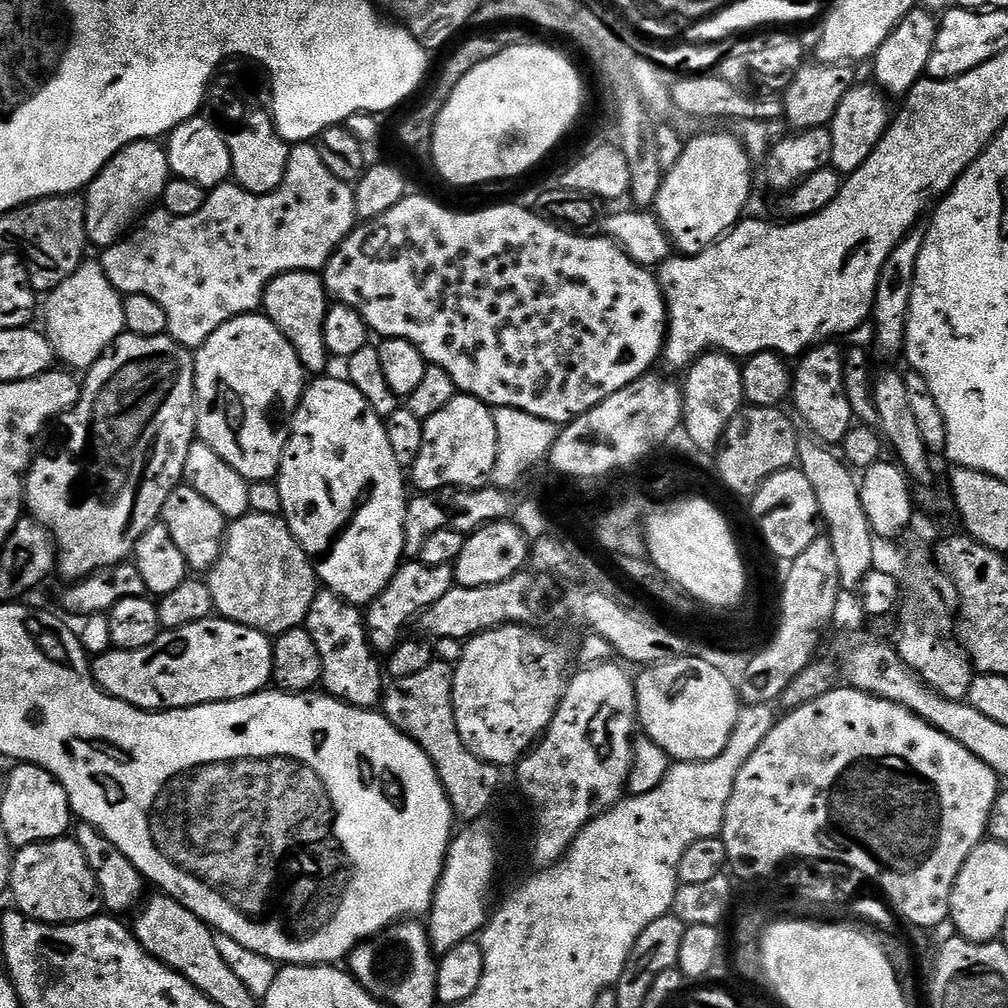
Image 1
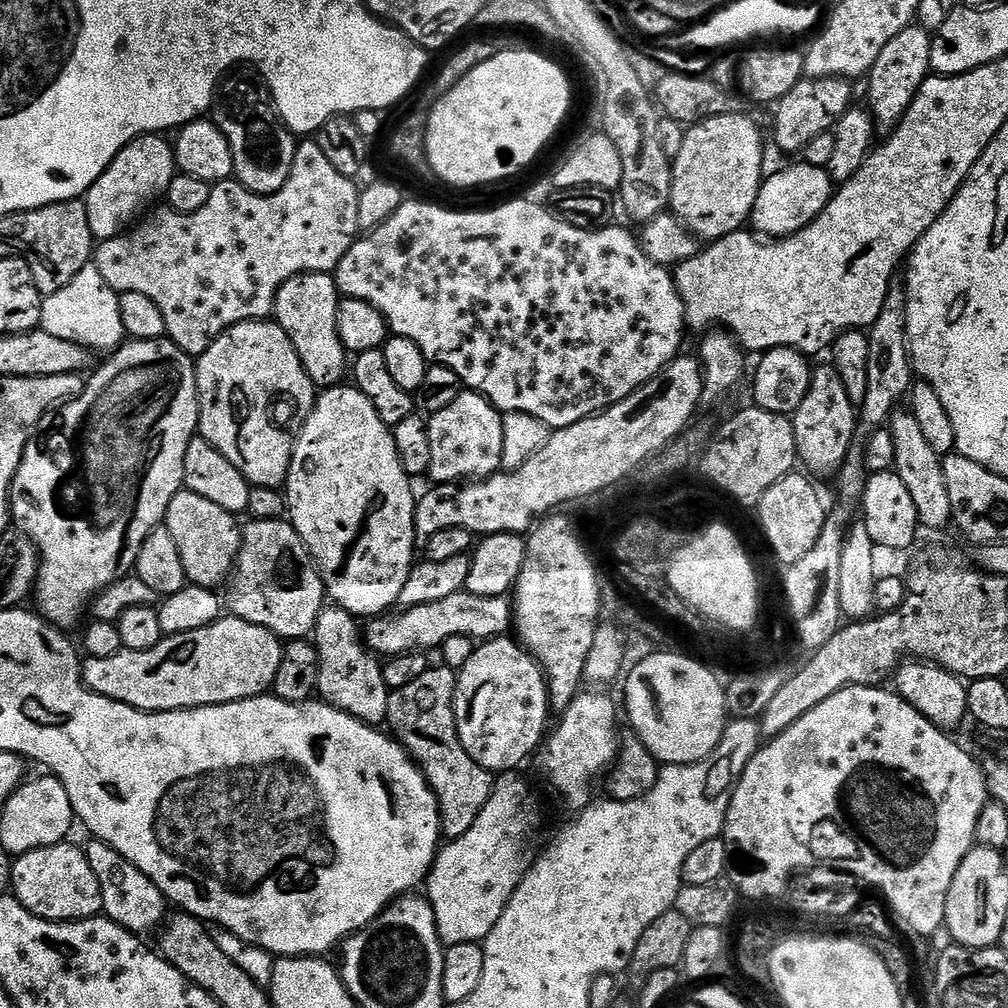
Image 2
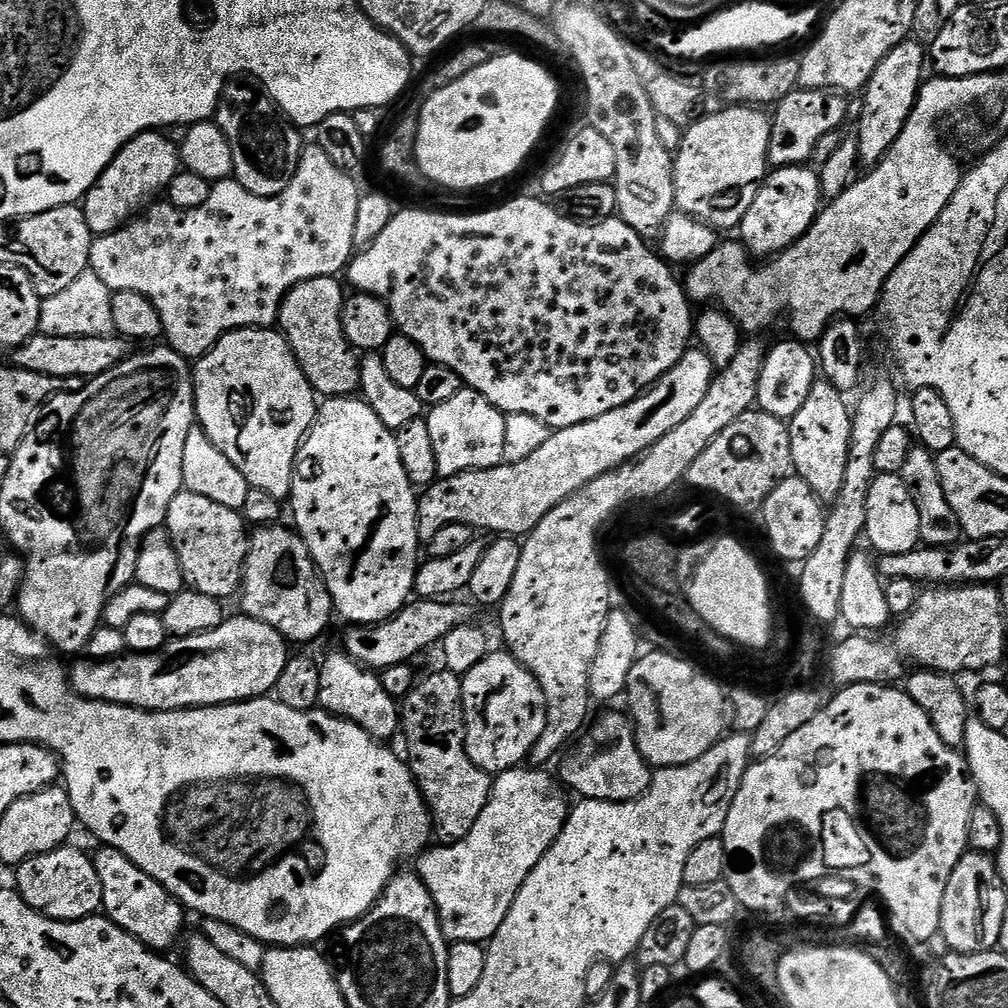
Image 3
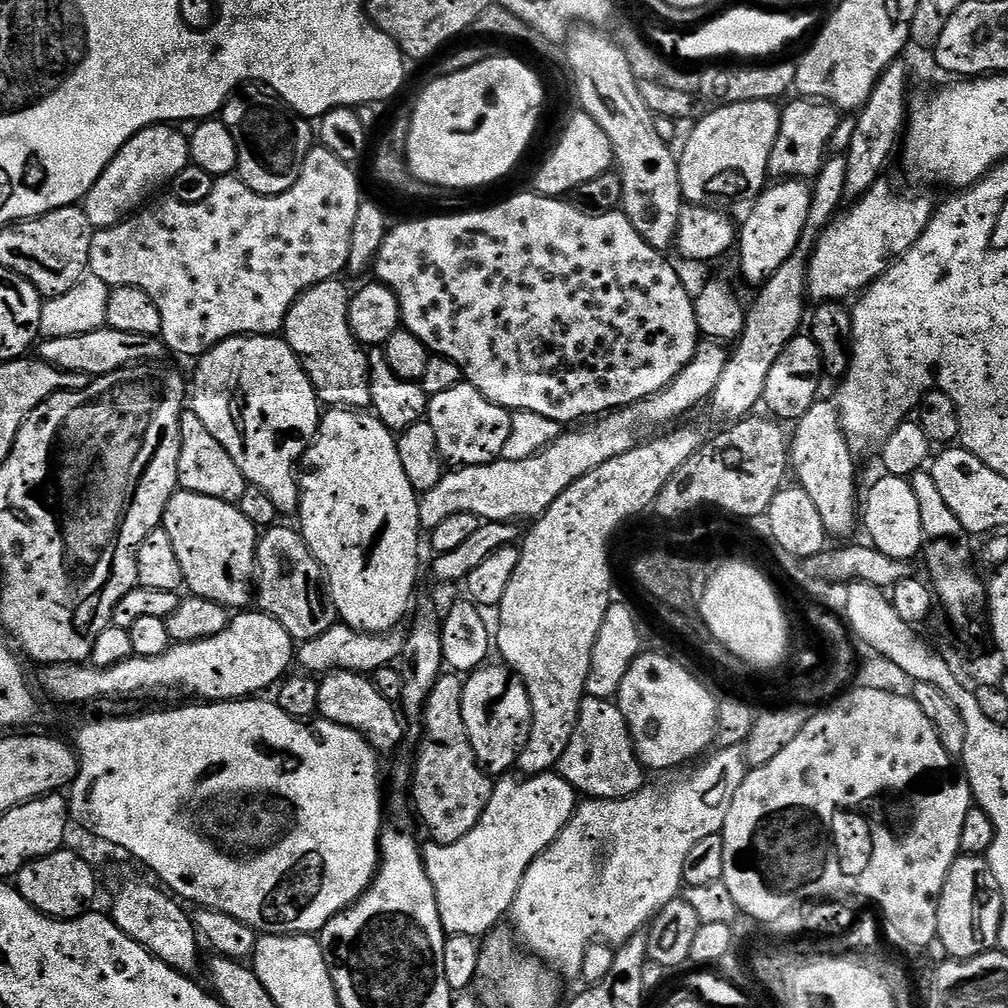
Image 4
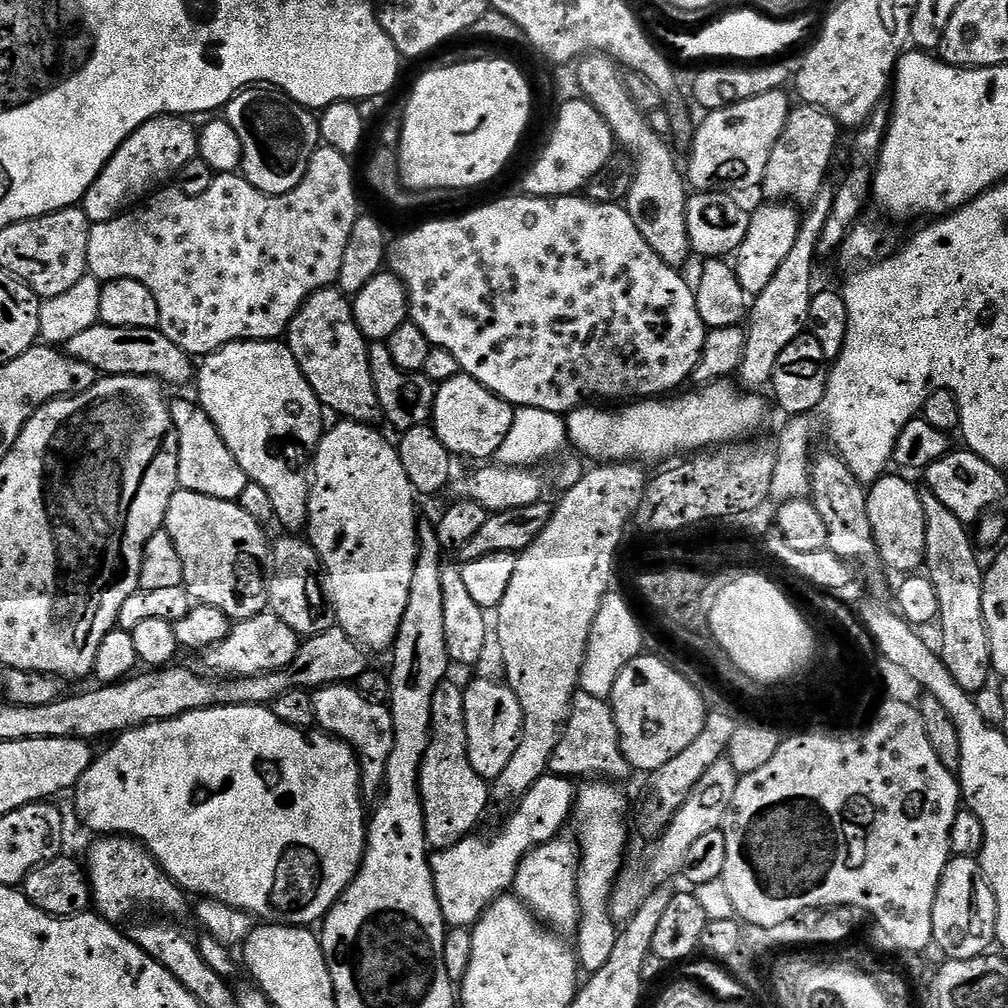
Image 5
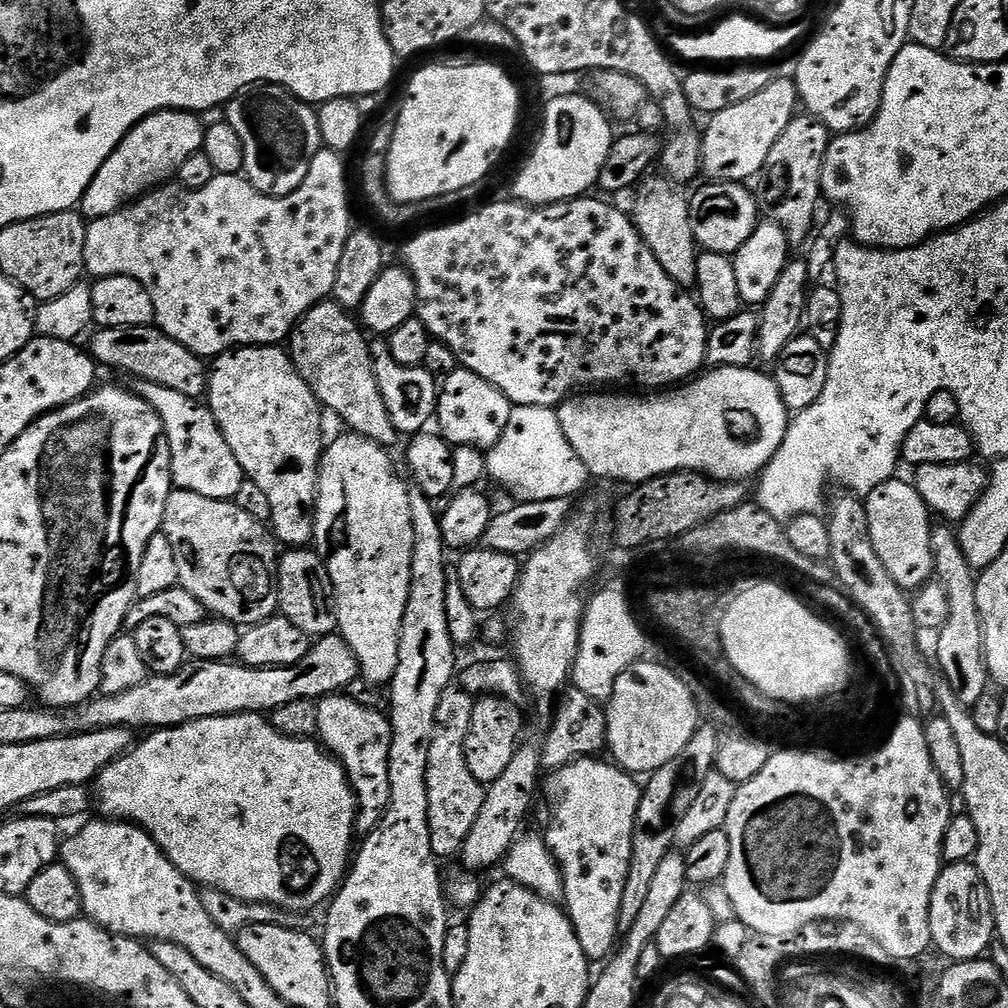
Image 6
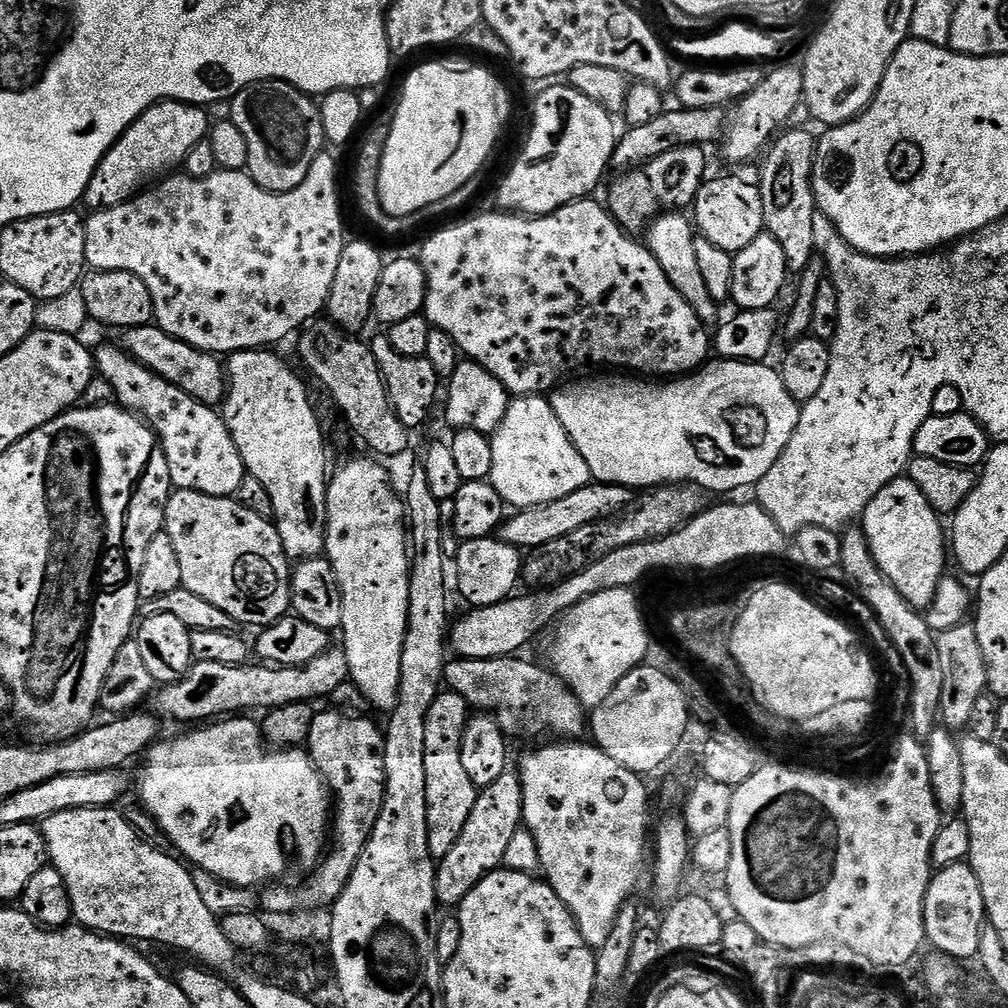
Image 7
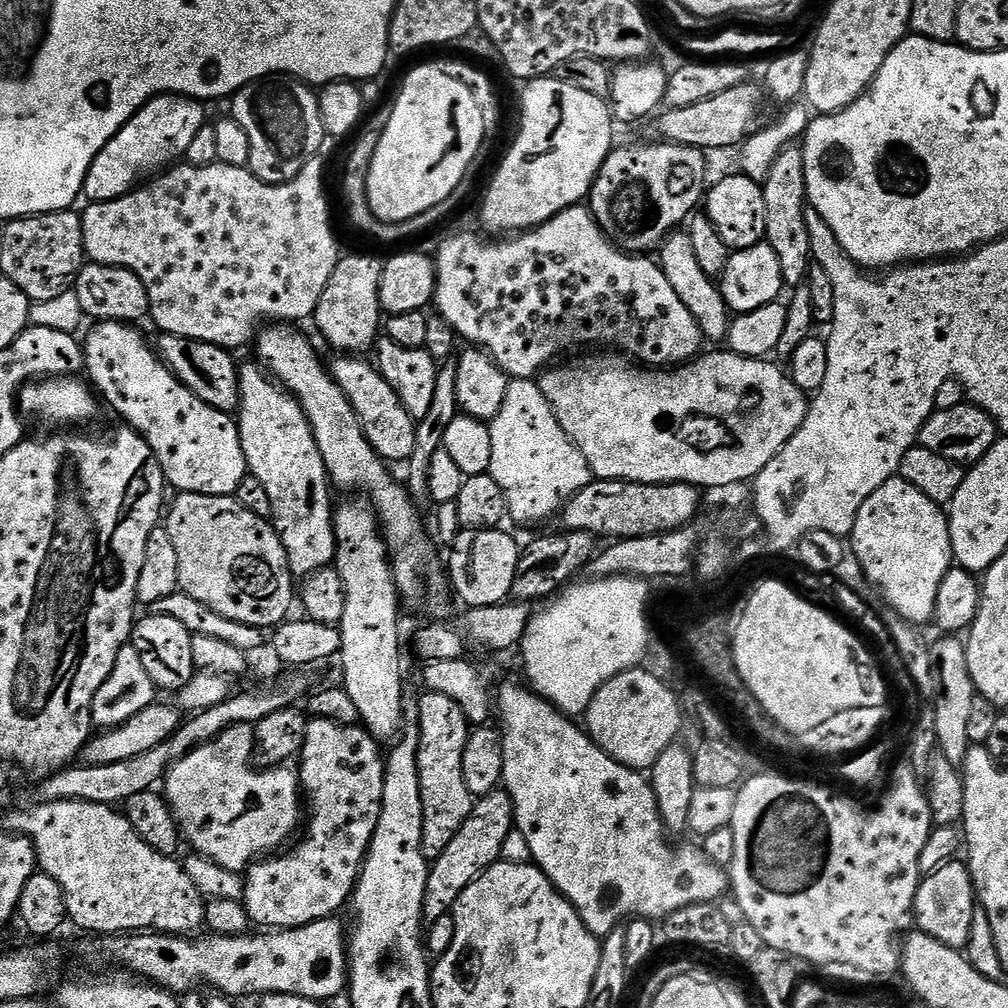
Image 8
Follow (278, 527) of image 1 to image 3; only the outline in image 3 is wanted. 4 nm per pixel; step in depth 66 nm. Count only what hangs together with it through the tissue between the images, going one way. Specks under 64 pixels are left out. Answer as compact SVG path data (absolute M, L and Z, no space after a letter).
M269 526L256 528L251 533L248 542L248 557L244 563L244 578L238 593L239 611L243 615L254 618L258 622L266 622L266 626L274 626L289 642L297 640L300 644L308 644L316 640L328 628L328 623L334 620L332 596L324 580L320 577L316 563L308 552L304 540L291 527Z

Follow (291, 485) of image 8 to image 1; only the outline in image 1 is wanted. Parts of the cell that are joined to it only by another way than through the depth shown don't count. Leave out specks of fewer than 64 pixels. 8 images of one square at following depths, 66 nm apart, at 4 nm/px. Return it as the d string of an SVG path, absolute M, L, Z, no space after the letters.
M253 314L239 316L222 326L218 326L218 330L214 330L214 334L210 334L210 338L206 338L206 342L200 348L195 349L194 359L196 361L196 434L199 443L210 446L210 450L214 450L214 454L218 454L218 458L222 458L230 466L234 466L234 470L238 470L238 474L242 474L245 480L249 482L254 480L276 480L284 447L288 445L288 433L292 416L296 413L300 399L304 397L306 387L306 373L298 354L294 350L294 346L290 346L290 342L282 334L282 330L278 330L278 326L274 326L274 322L270 322L267 316Z

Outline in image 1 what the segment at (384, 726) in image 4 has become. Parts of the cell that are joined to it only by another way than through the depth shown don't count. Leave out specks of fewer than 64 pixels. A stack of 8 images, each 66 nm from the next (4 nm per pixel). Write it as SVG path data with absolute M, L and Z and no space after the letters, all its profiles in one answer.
M320 590L314 602L310 602L303 627L307 628L310 638L314 638L318 654L322 654L320 678L323 691L344 704L353 704L355 708L375 709L384 695L386 676L369 641L365 613L338 594Z

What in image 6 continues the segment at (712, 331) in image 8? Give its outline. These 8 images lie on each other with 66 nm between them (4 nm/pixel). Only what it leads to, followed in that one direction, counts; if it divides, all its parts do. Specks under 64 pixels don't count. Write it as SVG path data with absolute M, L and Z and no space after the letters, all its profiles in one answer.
M663 175L651 176L639 185L640 197L636 200L636 209L630 212L632 222L640 231L646 246L650 246L654 258L658 258L662 270L666 270L666 274L670 274L672 281L681 288L691 289L698 274L698 245L690 226L689 197L683 196L680 193L683 191Z

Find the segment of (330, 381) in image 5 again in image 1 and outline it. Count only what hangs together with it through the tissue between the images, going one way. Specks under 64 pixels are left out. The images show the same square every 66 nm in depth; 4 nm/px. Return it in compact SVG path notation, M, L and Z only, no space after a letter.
M319 271L287 272L274 278L264 288L263 315L267 316L270 322L274 322L274 326L278 326L278 330L282 330L282 334L290 342L290 346L294 346L305 373L323 373L327 369L324 367L330 363L324 333L329 307L330 297L324 288L323 275Z

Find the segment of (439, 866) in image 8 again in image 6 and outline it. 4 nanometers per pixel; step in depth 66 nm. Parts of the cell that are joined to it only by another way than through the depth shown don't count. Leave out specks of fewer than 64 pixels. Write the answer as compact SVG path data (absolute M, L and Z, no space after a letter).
M521 743L517 747L514 758L510 758L510 762L506 765L506 770L502 770L499 778L494 778L494 782L487 785L484 793L484 801L482 802L482 810L478 810L478 818L474 818L474 826L470 830L470 834L466 834L466 842L462 846L458 857L459 863L465 864L467 871L472 874L480 874L483 868L492 868L501 863L504 857L508 855L512 844L521 835L520 827L524 824L524 819L528 816L528 811L532 808L532 799L535 798L536 792L538 796L538 787L542 782L542 772L540 776L540 752L532 744Z

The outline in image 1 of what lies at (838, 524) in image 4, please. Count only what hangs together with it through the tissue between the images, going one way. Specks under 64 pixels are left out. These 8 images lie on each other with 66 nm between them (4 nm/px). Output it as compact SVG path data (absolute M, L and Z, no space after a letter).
M825 342L815 345L808 349L803 356L799 357L798 363L795 365L794 375L792 378L792 394L791 403L796 403L795 415L800 415L799 423L809 428L811 435L820 443L829 446L843 445L846 434L854 427L854 417L852 415L852 407L850 406L850 398L846 398L846 382L844 381L844 352L835 348L835 343Z

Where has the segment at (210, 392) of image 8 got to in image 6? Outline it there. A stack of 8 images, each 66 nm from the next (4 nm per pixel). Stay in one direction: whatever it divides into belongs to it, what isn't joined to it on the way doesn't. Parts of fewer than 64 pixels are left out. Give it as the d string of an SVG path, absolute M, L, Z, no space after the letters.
M147 324L146 326L114 326L93 331L90 355L97 365L118 368L137 381L149 380L158 386L178 390L178 394L203 397L206 392L205 357L186 350L174 338L170 338L162 329Z

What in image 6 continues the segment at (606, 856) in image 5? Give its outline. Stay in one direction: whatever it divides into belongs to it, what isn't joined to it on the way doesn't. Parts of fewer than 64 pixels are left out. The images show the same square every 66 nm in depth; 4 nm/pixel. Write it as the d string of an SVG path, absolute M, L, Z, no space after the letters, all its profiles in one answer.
M577 758L561 763L557 772L547 773L546 779L542 784L542 792L548 795L548 825L542 829L544 841L548 843L548 850L552 857L556 859L556 864L560 868L560 883L562 885L562 904L566 909L568 918L571 920L574 930L578 934L578 942L582 942L582 950L589 961L599 962L607 961L610 953L613 951L614 945L618 940L616 931L616 919L620 917L620 907L622 906L622 894L624 887L628 881L628 863L630 862L630 854L632 853L632 839L634 838L634 830L636 829L636 815L638 814L638 806L640 805L641 785L635 784L633 777L625 772L623 768L615 763L609 762L604 758Z

